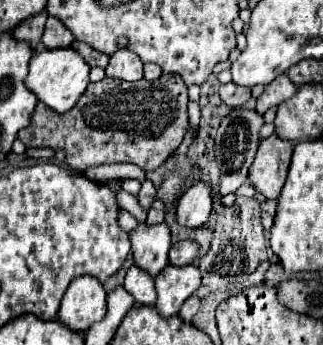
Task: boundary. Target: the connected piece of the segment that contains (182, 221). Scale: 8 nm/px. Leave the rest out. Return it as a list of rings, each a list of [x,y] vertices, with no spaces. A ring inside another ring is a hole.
[[[196,182],[184,192],[176,208],[176,222],[184,228],[200,228],[212,212],[212,190],[204,182]]]

